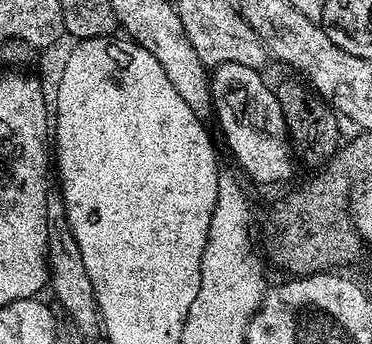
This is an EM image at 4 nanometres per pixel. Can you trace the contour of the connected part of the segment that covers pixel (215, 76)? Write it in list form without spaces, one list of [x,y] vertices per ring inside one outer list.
[[[218,65],[210,73],[213,116],[219,119],[219,128],[227,139],[228,150],[243,167],[242,175],[252,176],[259,184],[279,184],[290,178],[296,161],[275,89],[259,75],[249,66]]]

